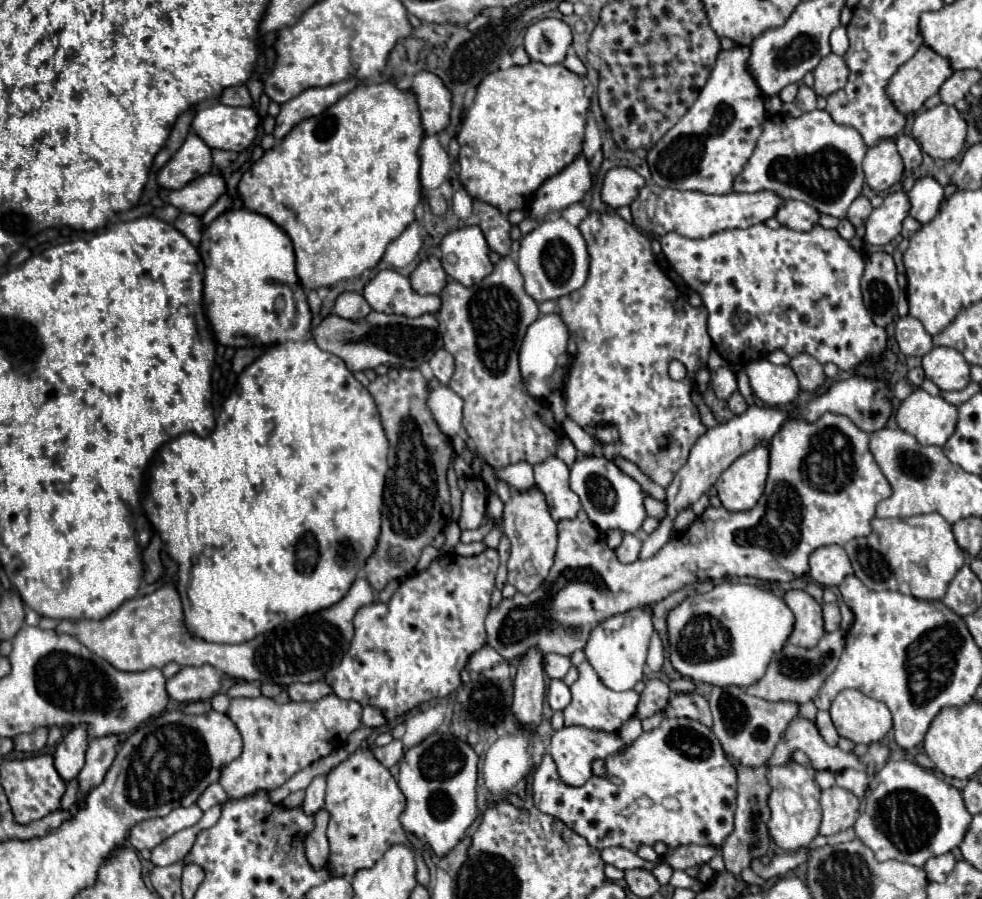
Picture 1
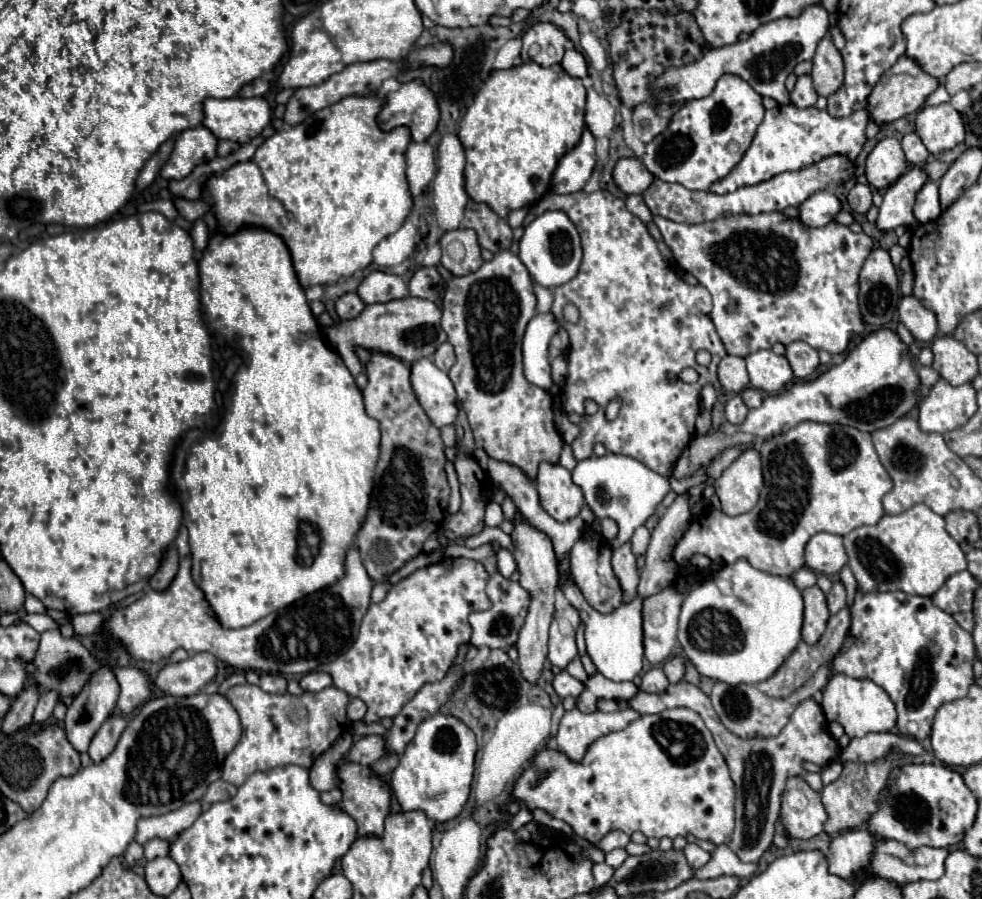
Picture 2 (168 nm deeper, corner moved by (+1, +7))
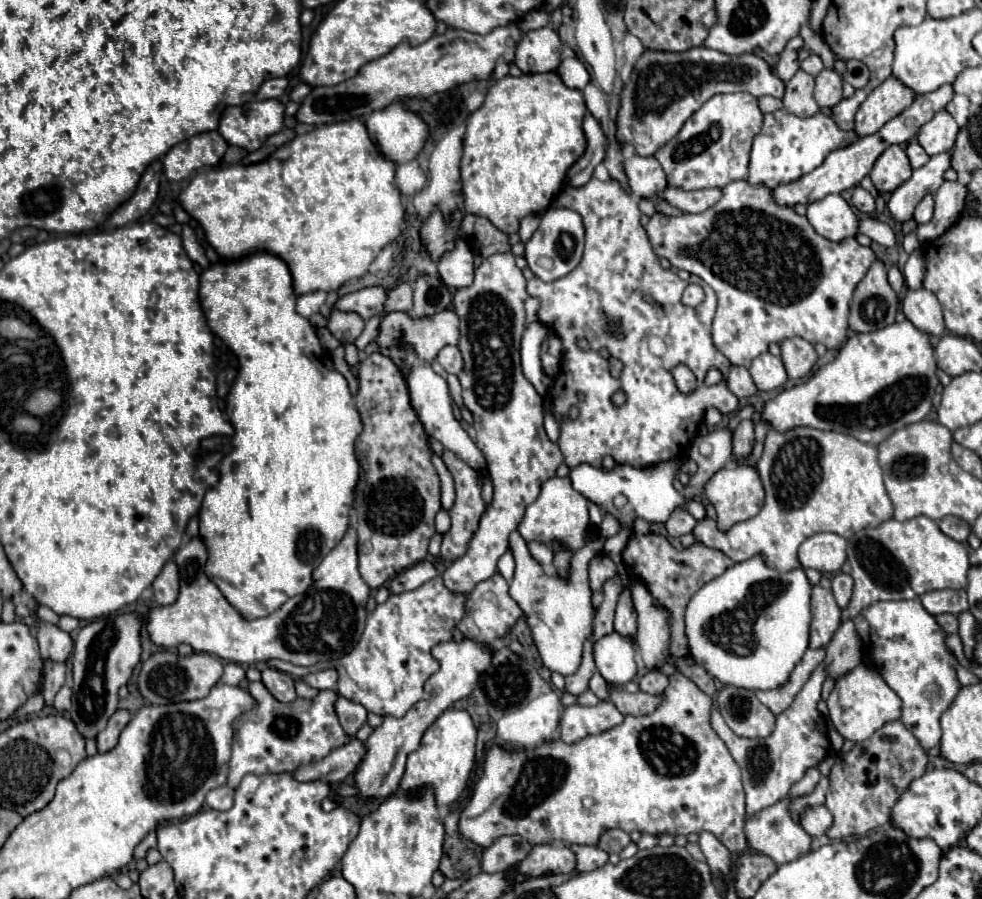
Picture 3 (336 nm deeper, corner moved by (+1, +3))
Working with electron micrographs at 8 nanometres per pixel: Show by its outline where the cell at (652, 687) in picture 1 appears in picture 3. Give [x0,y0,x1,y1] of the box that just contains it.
[640,669,668,695]

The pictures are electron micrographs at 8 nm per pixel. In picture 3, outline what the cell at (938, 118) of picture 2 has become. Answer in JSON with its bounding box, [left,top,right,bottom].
[916,109,958,155]

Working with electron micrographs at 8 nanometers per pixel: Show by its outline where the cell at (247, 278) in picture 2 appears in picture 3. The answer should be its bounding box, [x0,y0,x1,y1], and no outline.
[200,251,362,619]

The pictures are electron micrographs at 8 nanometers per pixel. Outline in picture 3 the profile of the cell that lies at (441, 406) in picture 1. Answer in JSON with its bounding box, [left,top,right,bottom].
[408,367,486,471]

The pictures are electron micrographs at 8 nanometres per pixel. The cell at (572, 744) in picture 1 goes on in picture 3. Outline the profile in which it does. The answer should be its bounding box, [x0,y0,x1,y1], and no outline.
[560,701,624,743]

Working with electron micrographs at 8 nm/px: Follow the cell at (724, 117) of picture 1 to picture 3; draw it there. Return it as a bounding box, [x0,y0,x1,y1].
[654,93,762,189]

